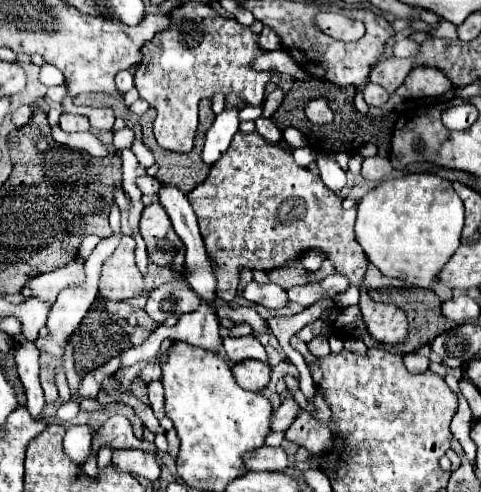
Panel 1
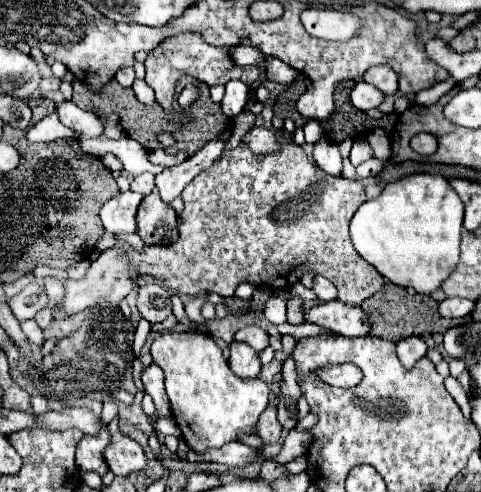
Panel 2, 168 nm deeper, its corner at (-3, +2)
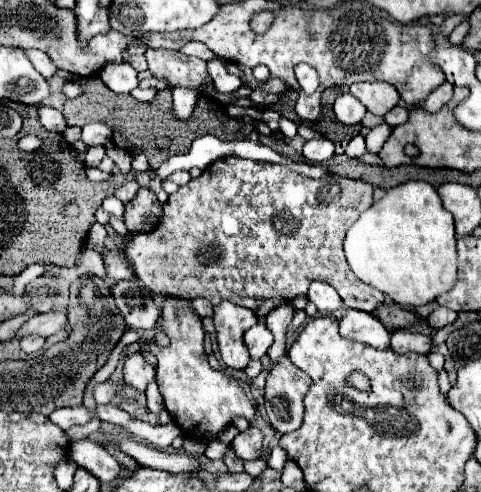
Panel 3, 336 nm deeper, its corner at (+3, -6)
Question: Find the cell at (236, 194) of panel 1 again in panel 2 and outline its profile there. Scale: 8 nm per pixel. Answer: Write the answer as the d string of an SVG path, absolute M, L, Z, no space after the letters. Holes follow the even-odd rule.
M241 142L237 148L225 150L223 156L221 156L211 168L199 172L199 176L195 176L195 178L189 182L189 186L183 190L181 198L183 198L183 202L185 202L185 210L179 214L179 240L177 240L177 244L171 244L171 246L145 246L145 252L135 252L135 250L133 250L129 256L121 256L117 250L111 250L111 248L105 250L105 252L99 256L99 260L93 262L93 266L91 266L91 270L87 272L85 280L83 280L83 282L75 282L75 284L69 286L67 298L61 302L61 308L63 308L67 314L77 314L77 312L81 312L81 310L85 310L85 308L91 308L93 304L99 304L99 302L119 304L119 302L131 292L131 288L135 286L135 282L131 282L131 280L127 278L129 272L125 272L125 268L127 268L129 264L135 264L137 276L141 276L141 274L151 274L151 276L155 276L155 278L161 278L161 280L167 282L167 286L171 286L173 290L177 290L177 292L183 294L183 296L195 296L195 294L199 294L199 292L215 292L215 294L219 294L219 296L233 296L233 294L235 294L235 288L237 288L241 282L251 282L251 284L261 286L261 288L267 288L267 290L289 288L289 286L293 286L295 282L299 282L299 278L303 276L303 272L313 270L313 272L317 272L319 276L325 276L325 278L329 278L329 280L335 284L335 288L339 290L339 296L337 296L339 302L349 304L349 306L361 306L363 300L367 300L369 296L373 296L373 294L375 294L377 290L381 290L383 284L385 284L383 276L355 252L355 248L353 248L353 244L351 244L351 238L349 238L349 220L353 218L353 214L357 212L357 208L365 202L363 184L361 184L359 180L347 180L347 178L341 178L341 176L329 176L329 174L325 174L321 168L317 168L317 166L307 158L307 154L305 154L305 152L301 150L301 146L297 146L295 142L281 144L279 150L277 150L277 152L271 152L271 154L255 154L245 142Z

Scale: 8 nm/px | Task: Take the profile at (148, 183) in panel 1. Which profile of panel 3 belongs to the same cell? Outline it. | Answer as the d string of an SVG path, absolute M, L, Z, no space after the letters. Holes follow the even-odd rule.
M131 180L131 182L125 182L121 188L117 188L115 196L125 204L125 202L133 200L133 196L137 194L137 190L139 190L139 184L135 180Z

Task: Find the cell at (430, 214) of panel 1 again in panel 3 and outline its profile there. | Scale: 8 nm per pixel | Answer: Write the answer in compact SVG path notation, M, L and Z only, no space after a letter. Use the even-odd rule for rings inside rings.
M409 180L385 192L385 196L365 210L359 220L349 228L345 238L345 256L351 272L365 284L387 294L395 304L405 308L417 308L439 294L449 292L457 280L457 250L455 250L455 226L453 216L443 208L437 190L423 180Z

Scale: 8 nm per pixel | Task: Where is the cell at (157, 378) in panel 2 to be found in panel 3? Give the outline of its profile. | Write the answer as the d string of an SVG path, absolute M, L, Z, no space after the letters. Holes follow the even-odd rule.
M135 352L125 358L123 376L125 376L127 386L135 388L137 392L145 392L147 384L155 380L155 368L143 358L141 352Z

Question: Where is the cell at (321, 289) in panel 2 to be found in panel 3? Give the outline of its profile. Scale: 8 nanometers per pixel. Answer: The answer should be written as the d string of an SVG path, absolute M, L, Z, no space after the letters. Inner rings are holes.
M313 282L309 286L307 298L309 298L309 302L313 302L319 308L321 314L333 314L343 306L337 290L327 282Z

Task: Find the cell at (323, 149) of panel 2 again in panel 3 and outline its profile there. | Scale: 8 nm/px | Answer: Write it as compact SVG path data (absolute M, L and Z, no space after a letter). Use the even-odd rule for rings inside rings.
M313 138L313 140L307 140L305 146L303 146L303 156L311 162L323 162L323 160L329 160L333 156L333 142L327 140L327 138Z

